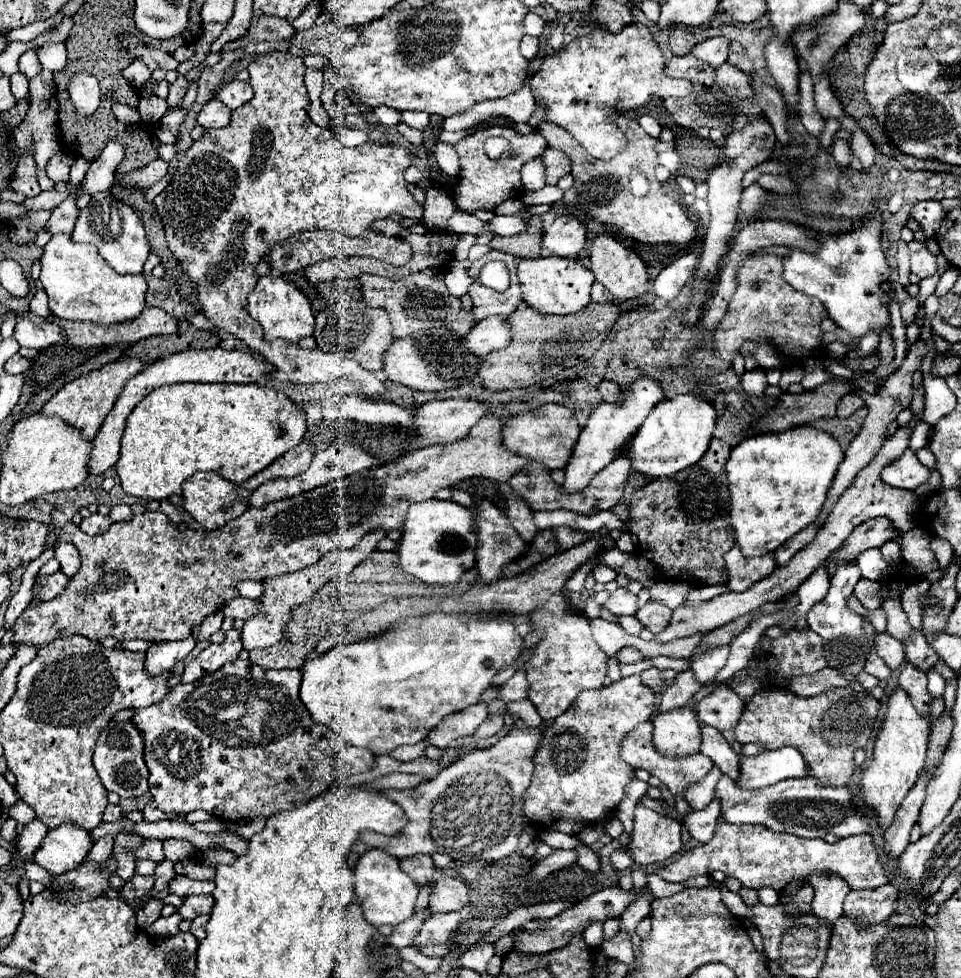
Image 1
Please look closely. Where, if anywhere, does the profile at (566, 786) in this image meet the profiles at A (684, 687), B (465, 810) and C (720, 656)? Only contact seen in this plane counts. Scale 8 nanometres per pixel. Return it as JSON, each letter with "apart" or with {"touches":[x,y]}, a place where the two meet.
{"A":{"touches":[656,704]},"B":{"touches":[532,773]},"C":"apart"}

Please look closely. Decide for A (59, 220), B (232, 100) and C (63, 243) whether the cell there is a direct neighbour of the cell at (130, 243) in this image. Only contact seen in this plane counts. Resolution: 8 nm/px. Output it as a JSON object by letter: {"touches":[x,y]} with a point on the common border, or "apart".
{"A":{"touches":[75,221]},"B":"apart","C":{"touches":[103,257]}}

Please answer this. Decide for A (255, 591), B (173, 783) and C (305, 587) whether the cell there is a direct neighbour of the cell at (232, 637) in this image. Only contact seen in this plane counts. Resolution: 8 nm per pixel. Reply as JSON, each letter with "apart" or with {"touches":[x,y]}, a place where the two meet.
{"A":"apart","B":{"touches":[210,673]},"C":{"touches":[241,639]}}

